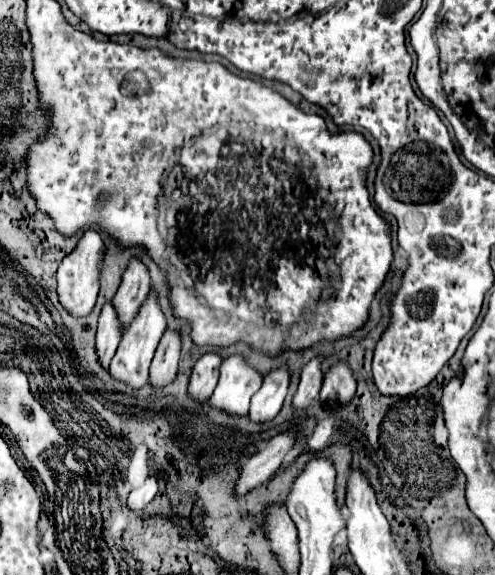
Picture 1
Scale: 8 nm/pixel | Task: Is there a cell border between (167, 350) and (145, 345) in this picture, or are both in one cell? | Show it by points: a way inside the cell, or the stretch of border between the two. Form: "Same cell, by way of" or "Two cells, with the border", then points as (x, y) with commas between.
Two cells, with the border (150, 382), (150, 365), (152, 364), (157, 346), (159, 345), (159, 342), (161, 341), (161, 338), (163, 337), (163, 334), (166, 331)

